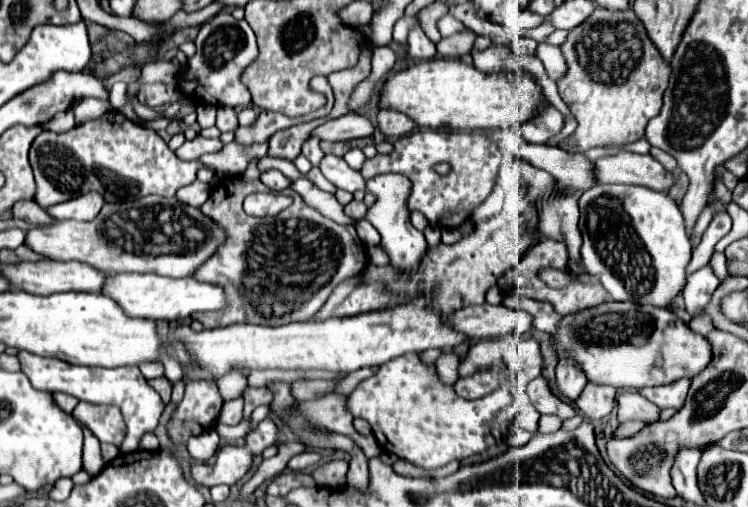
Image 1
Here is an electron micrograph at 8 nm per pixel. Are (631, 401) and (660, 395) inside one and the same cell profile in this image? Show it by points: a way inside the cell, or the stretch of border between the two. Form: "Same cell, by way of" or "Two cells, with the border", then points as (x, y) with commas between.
Two cells, with the border (639, 391), (639, 393), (644, 398), (646, 398), (646, 400), (650, 400), (650, 402), (653, 402), (656, 406), (659, 406), (661, 409)

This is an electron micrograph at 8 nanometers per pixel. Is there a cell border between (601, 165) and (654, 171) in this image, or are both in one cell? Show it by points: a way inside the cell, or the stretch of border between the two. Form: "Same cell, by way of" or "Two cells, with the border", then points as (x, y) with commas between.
Same cell, by way of (616, 164), (645, 173)

